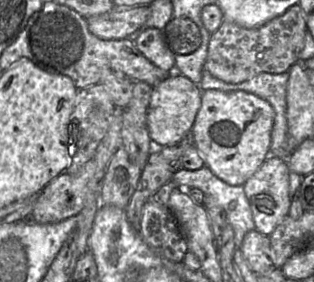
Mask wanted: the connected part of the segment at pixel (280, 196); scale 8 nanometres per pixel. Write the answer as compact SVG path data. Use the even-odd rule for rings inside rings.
M269 156L244 184L255 229L268 237L289 215L292 202L289 187L290 173L284 160Z

